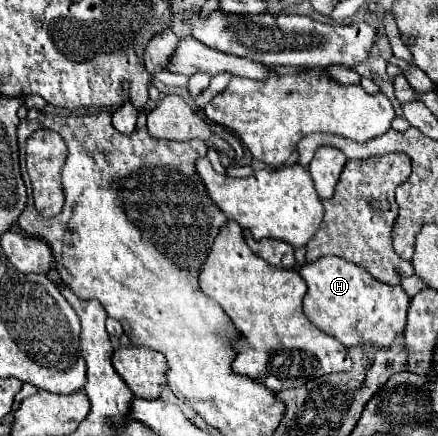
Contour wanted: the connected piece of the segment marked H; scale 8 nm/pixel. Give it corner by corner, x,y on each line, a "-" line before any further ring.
324,256
312,264
304,264
300,276
308,288
302,300
306,318
344,346
376,342
386,348
404,332
410,298
402,286
378,282
364,268
340,256

